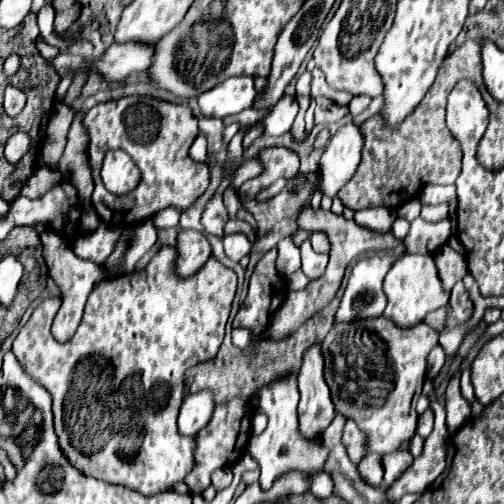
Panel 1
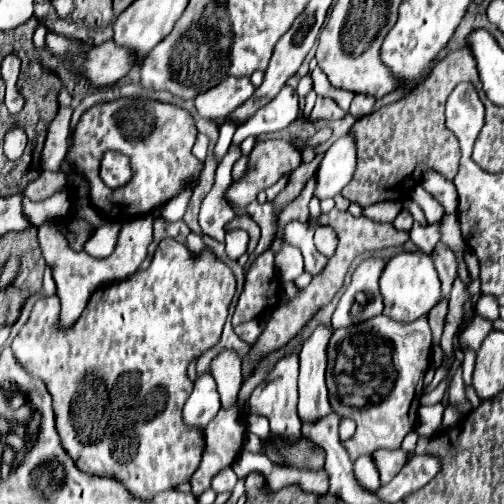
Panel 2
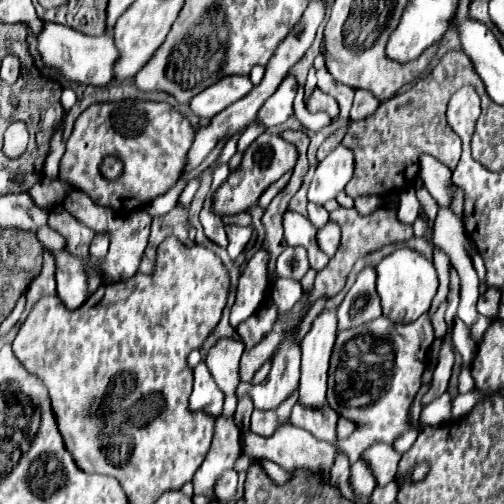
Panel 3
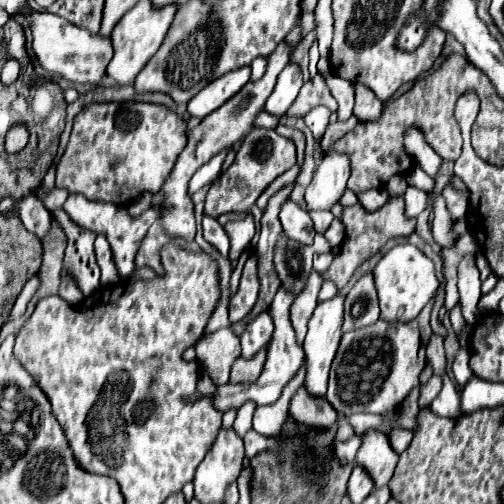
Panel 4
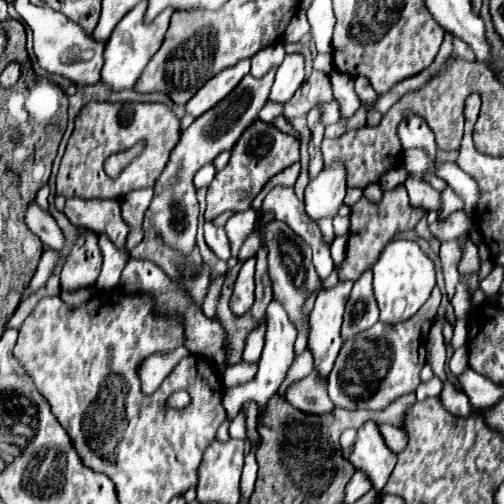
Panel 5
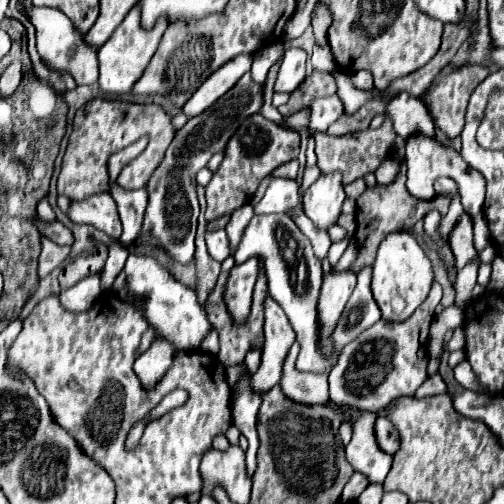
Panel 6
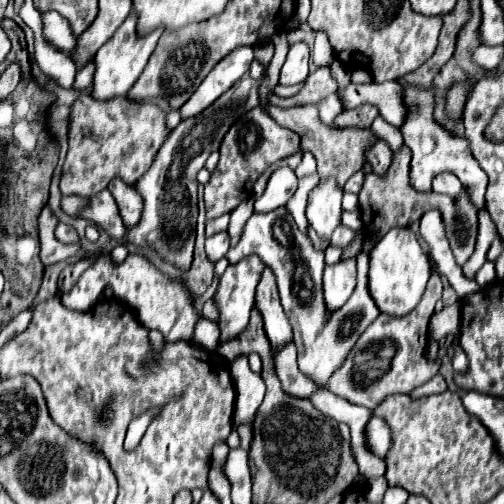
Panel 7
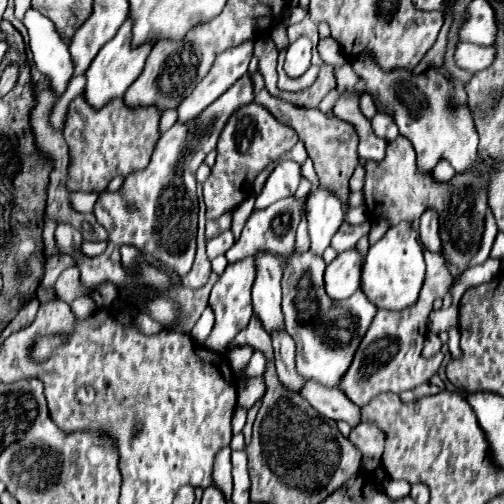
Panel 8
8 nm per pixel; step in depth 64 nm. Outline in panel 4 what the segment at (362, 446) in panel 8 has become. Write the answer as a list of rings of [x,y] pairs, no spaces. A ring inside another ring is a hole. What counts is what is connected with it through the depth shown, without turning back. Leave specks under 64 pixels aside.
[[[396,428],[388,434],[388,440],[390,440],[390,446],[400,454],[400,452],[404,452],[404,448],[408,448],[408,444],[412,440],[412,432],[404,430],[404,428]]]

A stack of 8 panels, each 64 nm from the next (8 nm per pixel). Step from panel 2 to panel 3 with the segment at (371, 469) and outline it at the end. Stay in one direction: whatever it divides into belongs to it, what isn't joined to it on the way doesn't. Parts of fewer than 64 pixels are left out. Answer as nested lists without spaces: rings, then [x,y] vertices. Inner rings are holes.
[[[358,460],[356,464],[352,464],[350,484],[352,484],[352,492],[356,498],[368,498],[372,494],[372,490],[376,488],[376,478],[372,476],[372,472],[364,464],[364,460]]]

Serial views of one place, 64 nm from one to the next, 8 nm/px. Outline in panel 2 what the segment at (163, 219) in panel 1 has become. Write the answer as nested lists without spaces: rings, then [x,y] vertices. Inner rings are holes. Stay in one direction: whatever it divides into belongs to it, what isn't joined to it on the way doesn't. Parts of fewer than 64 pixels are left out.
[[[188,188],[188,190],[180,192],[176,200],[170,200],[170,202],[166,204],[166,208],[164,208],[164,212],[162,212],[162,218],[166,218],[168,222],[180,220],[180,218],[184,216],[186,208],[188,208],[188,202],[190,202],[190,198],[192,198],[192,188]]]

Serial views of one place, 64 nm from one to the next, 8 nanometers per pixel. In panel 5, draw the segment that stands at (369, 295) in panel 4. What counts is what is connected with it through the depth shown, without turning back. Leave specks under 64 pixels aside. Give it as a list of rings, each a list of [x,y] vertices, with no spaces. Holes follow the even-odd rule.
[[[366,270],[354,284],[352,294],[346,304],[344,324],[340,330],[342,340],[354,338],[362,330],[374,326],[378,322],[378,308],[372,292],[372,270]]]

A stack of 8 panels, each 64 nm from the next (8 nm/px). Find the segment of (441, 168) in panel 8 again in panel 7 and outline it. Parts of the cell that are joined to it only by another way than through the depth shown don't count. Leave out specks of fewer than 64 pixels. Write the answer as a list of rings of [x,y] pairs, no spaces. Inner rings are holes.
[[[442,172],[432,180],[432,190],[434,192],[442,192],[442,194],[448,194],[452,198],[458,196],[460,186],[462,186],[462,182],[456,176],[452,176],[452,172]]]

